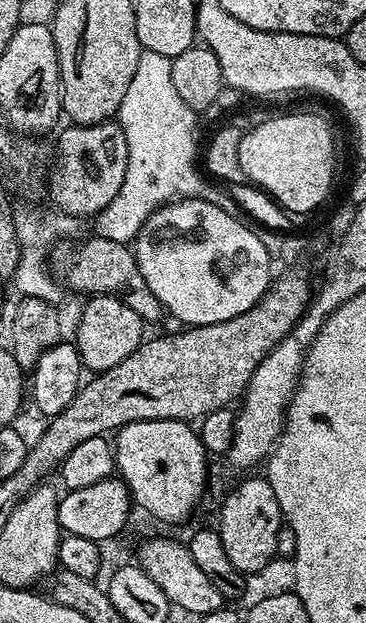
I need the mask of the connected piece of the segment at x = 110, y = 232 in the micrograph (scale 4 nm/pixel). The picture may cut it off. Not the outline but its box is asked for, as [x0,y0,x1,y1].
[92,50,223,243]

